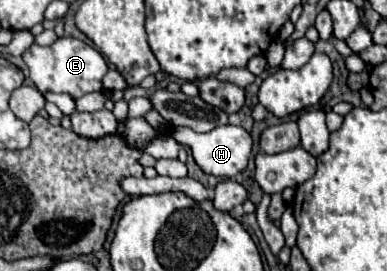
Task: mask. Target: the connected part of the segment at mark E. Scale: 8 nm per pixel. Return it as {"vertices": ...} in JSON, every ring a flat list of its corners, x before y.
{"vertices":[[60,37,56,43,52,43,52,47,42,47,34,43,24,51,22,59,30,69,30,79,40,91,66,93,72,99,78,99,92,91,102,91,102,77,108,71,104,57,94,47,74,37]]}

